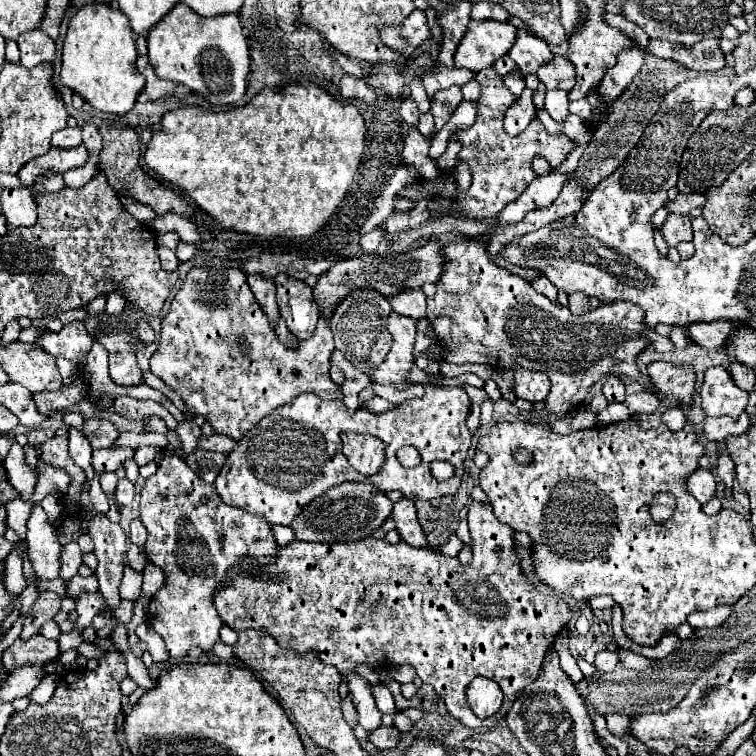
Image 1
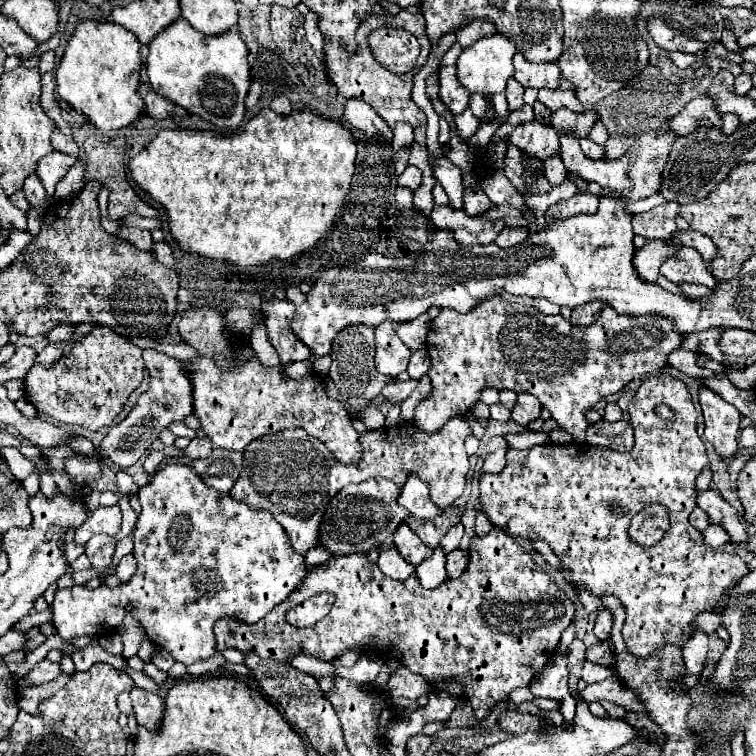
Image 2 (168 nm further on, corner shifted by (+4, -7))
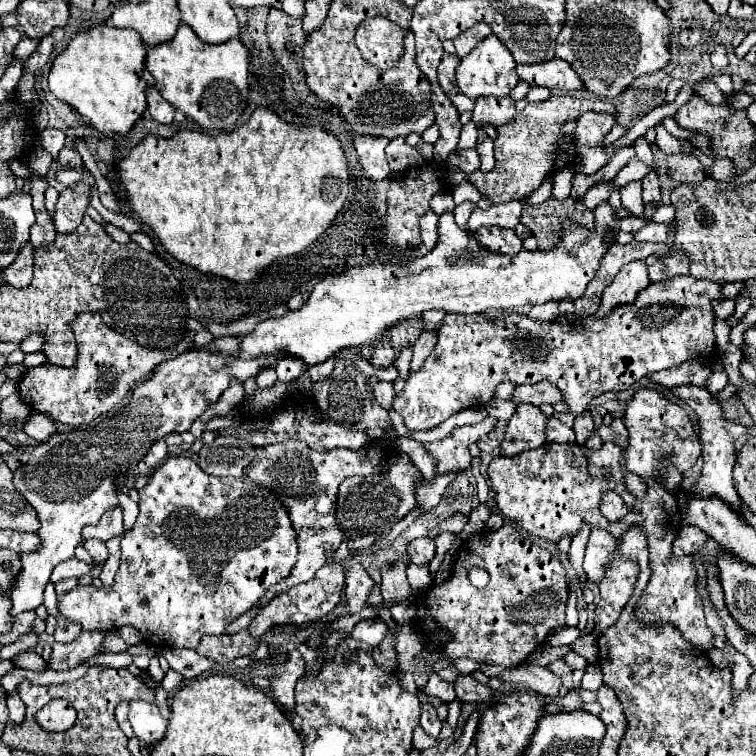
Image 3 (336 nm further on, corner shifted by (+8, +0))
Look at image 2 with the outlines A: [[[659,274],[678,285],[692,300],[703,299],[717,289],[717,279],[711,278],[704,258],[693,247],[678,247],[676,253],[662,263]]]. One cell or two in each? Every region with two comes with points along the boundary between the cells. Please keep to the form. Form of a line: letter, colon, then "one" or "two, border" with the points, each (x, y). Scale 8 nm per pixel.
A: two, border (678, 285), (681, 282), (698, 282), (710, 291)

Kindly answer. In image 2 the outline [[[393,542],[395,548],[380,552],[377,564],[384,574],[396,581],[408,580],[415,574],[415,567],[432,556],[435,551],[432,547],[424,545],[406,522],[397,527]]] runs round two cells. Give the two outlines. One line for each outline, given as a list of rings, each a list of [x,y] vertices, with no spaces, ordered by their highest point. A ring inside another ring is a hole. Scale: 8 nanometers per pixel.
[[[406,522],[401,523],[397,527],[397,531],[395,531],[393,536],[393,542],[400,556],[408,563],[411,563],[413,567],[420,565],[420,563],[432,556],[435,551],[432,547],[424,545]]]
[[[396,548],[386,549],[380,552],[379,555],[378,568],[388,577],[405,582],[412,574],[415,574],[415,567],[405,561]]]

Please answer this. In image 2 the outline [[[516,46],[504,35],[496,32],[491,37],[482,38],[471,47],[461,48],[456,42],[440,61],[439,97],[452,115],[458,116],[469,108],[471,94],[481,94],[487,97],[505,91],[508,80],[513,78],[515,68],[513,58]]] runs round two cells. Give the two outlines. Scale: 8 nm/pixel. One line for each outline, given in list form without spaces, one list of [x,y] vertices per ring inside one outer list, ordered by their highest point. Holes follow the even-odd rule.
[[[496,32],[491,37],[482,38],[471,47],[463,48],[457,59],[457,79],[471,94],[481,94],[487,97],[505,91],[508,80],[513,78],[515,68],[513,58],[516,55],[516,46],[504,35]]]
[[[456,42],[440,61],[439,70],[439,97],[441,102],[452,115],[458,116],[469,108],[471,93],[461,85],[457,79],[457,59],[463,48]]]

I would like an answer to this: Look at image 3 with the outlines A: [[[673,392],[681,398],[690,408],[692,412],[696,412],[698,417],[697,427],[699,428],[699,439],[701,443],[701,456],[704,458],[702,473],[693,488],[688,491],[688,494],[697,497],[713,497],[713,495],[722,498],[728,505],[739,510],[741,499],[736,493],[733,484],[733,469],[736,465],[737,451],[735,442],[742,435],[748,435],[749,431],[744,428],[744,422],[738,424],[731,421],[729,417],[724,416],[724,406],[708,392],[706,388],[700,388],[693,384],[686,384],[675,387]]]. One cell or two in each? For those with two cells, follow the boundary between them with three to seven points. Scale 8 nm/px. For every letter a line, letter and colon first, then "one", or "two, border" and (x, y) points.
A: one

